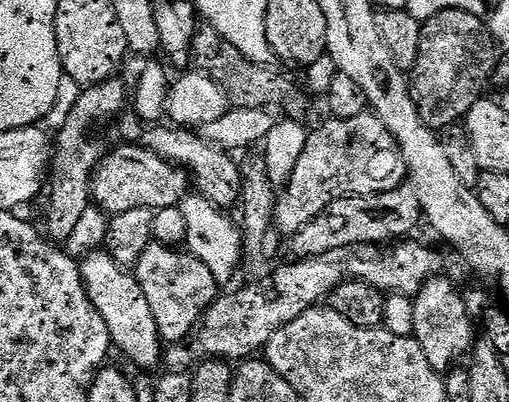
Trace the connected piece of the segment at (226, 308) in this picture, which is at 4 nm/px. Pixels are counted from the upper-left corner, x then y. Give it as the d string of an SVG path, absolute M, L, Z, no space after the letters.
M330 257L298 259L274 271L271 279L242 287L231 295L219 294L210 304L193 332L194 351L198 357L241 361L265 348L267 341L284 325L296 321L306 311L312 311L329 296L330 290L343 282L342 267Z

